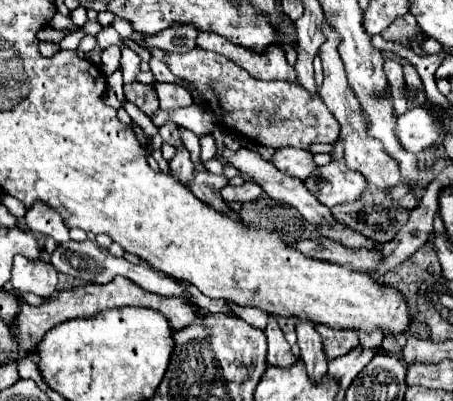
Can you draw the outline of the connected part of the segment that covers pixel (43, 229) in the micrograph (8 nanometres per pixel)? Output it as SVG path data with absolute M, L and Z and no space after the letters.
M34 201L34 205L26 211L24 221L32 231L42 233L42 235L50 235L58 243L70 239L66 221L60 217L60 213L54 207L50 207L44 201Z

